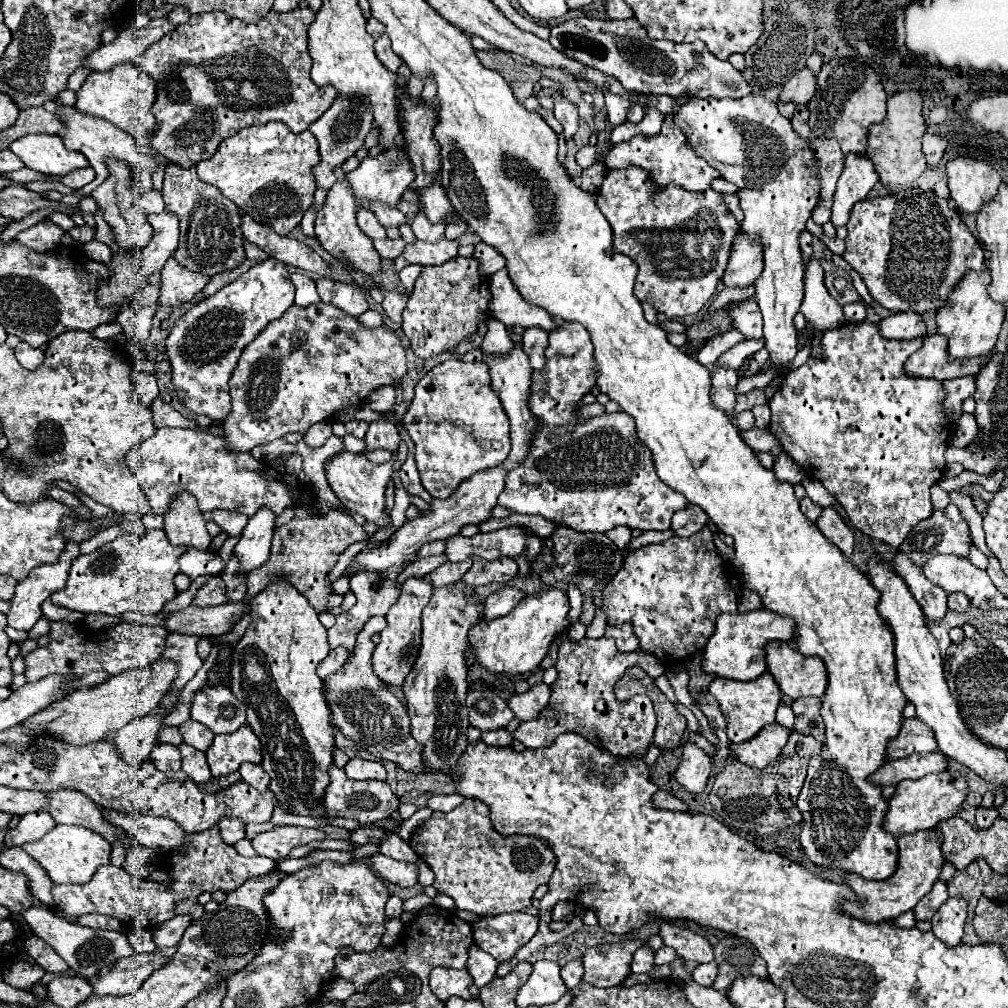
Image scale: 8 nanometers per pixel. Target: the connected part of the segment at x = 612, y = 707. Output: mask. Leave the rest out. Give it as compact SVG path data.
M600 638L580 642L562 642L558 650L558 678L552 684L550 704L540 712L538 718L522 722L514 732L514 740L520 740L528 748L550 746L560 732L578 732L596 744L602 750L608 750L614 756L626 758L630 754L644 754L646 746L650 746L656 726L656 714L650 698L645 694L636 695L628 702L618 702L614 698L612 686L622 678L626 668L641 667L651 678L665 673L665 666L654 656L636 650L630 654L620 654L614 648L614 640Z

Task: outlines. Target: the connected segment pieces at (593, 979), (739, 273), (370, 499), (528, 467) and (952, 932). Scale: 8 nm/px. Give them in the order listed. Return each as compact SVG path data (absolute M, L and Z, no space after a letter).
M624 940L624 942L602 944L586 950L582 958L582 966L584 966L582 982L598 988L610 988L622 984L622 980L630 974L632 954L642 944L644 944L642 940Z
M738 234L734 238L732 254L728 260L728 268L724 272L724 286L726 288L746 288L752 286L754 280L762 274L762 248L746 236Z
M340 452L330 462L326 462L326 478L334 494L340 498L346 510L356 512L366 518L366 522L374 522L380 528L390 526L390 516L386 514L386 498L384 490L392 476L392 465L396 461L397 452L394 452L392 459L384 464L370 462L366 456Z
M558 324L558 328L554 332L550 332L550 344L546 348L546 368L544 372L534 372L532 374L532 396L530 396L530 410L534 412L534 416L538 416L544 424L544 428L538 430L538 436L534 438L534 446L530 448L530 456L526 456L526 460L522 462L522 466L514 468L514 472L510 472L510 476L506 476L506 486L498 498L498 504L508 508L510 512L516 514L538 514L544 516L546 520L552 520L556 524L566 524L568 528L576 530L576 532L606 532L614 526L628 526L628 528L640 528L640 530L668 530L670 528L670 518L674 516L674 512L684 510L688 506L686 498L680 492L674 492L672 488L668 488L656 474L654 462L652 462L652 452L650 448L638 440L636 436L636 428L634 428L634 420L630 416L626 416L624 412L616 412L616 414L602 414L598 418L586 420L586 422L578 422L576 420L576 402L590 392L590 388L596 384L594 380L594 358L592 358L592 344L590 344L590 336L586 332L586 328L582 328L580 324Z
M948 898L938 912L934 914L932 932L936 938L940 938L946 946L954 948L962 940L964 922L966 922L966 900L962 898Z

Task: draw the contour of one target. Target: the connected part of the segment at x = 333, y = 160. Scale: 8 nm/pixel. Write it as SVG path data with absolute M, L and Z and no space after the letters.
M338 96L334 104L314 124L310 124L310 132L316 136L320 144L320 162L314 166L314 178L318 188L328 190L334 184L336 176L332 174L332 168L340 166L358 148L362 148L364 138L372 128L374 128L374 122L368 108L362 108L362 104L354 104L354 100L346 100L346 96Z

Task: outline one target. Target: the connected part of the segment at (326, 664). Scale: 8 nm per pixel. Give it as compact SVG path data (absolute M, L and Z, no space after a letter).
M336 648L336 650L332 650L332 652L318 664L316 674L320 676L320 680L326 680L330 674L338 672L338 670L344 666L346 660L348 660L346 648Z

